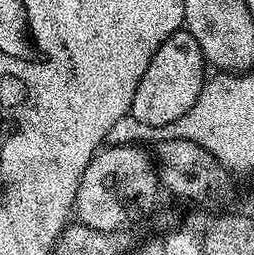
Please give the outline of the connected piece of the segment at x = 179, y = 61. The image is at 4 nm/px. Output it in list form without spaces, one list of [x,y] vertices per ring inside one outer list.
[[[179,31],[166,37],[138,81],[129,116],[150,129],[158,129],[161,125],[170,125],[181,117],[185,118],[202,94],[202,67],[204,60],[201,47],[189,31]]]

